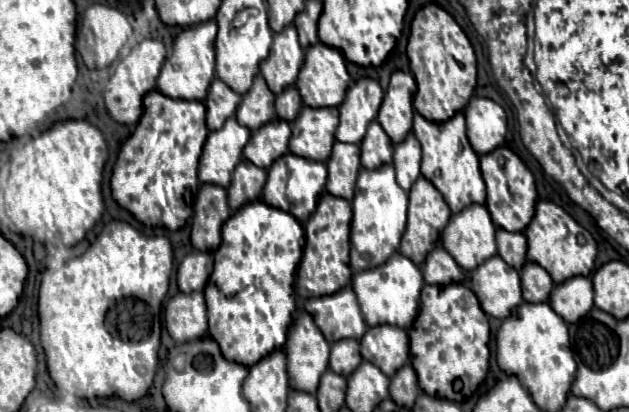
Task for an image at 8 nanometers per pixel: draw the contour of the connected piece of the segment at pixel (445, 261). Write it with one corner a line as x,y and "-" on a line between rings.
436,247
428,253
426,263
422,265
422,275
426,283
434,285
450,285
464,281
464,271
444,247

